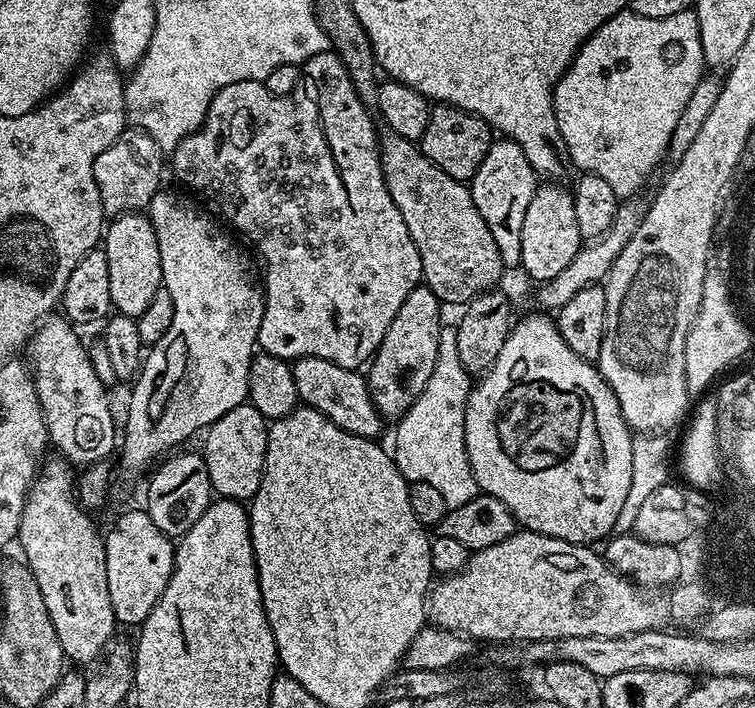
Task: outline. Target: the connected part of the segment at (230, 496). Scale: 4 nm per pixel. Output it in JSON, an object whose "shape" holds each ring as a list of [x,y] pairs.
{"shape":[[[250,402],[234,406],[222,418],[215,420],[203,433],[202,455],[206,464],[206,474],[212,484],[212,491],[225,500],[251,502],[258,494],[262,482],[262,470],[266,462],[266,442],[269,421]]]}

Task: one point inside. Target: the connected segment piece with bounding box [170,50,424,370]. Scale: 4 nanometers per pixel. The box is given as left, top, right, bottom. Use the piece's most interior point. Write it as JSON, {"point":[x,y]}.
{"point":[338,261]}

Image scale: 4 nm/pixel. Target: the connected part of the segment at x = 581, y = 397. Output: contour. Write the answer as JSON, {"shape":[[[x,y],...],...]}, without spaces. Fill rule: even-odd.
{"shape":[[[540,314],[544,316],[528,316],[524,321],[513,323],[506,342],[502,346],[501,352],[498,353],[498,358],[489,366],[487,372],[483,373],[471,385],[471,392],[468,398],[468,405],[466,406],[465,414],[465,446],[466,454],[469,455],[470,469],[472,469],[474,478],[477,480],[477,486],[479,491],[486,496],[493,496],[498,499],[499,502],[502,502],[509,508],[512,512],[513,518],[516,520],[517,525],[521,529],[527,530],[529,532],[537,532],[543,536],[549,536],[550,538],[558,538],[562,542],[570,542],[571,544],[583,544],[585,546],[595,545],[597,542],[595,540],[603,541],[605,538],[611,537],[613,535],[613,528],[617,521],[618,514],[621,513],[622,506],[625,505],[626,494],[629,493],[630,489],[630,480],[631,474],[633,471],[633,455],[631,454],[632,450],[632,441],[634,433],[631,428],[629,428],[628,423],[622,418],[622,410],[618,406],[618,398],[614,394],[614,390],[610,387],[609,384],[602,378],[599,367],[591,360],[583,360],[578,358],[578,354],[574,354],[574,350],[570,350],[570,346],[566,346],[566,342],[562,338],[559,328],[556,327],[555,319],[548,314]]]}

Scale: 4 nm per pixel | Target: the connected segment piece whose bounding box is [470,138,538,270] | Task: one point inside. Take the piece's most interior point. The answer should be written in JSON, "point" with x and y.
{"point":[502,187]}

